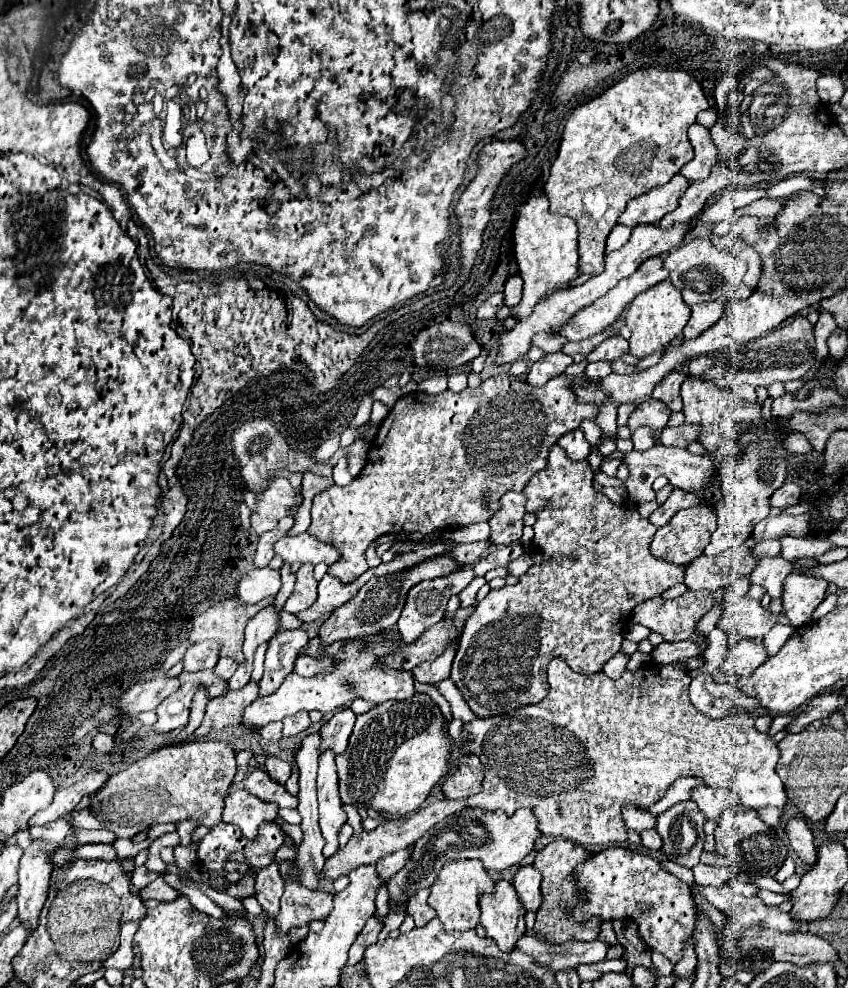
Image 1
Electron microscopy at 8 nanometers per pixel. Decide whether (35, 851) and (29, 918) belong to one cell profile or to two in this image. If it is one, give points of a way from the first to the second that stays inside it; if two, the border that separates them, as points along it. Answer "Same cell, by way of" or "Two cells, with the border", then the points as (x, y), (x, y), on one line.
Same cell, by way of (42, 857)

